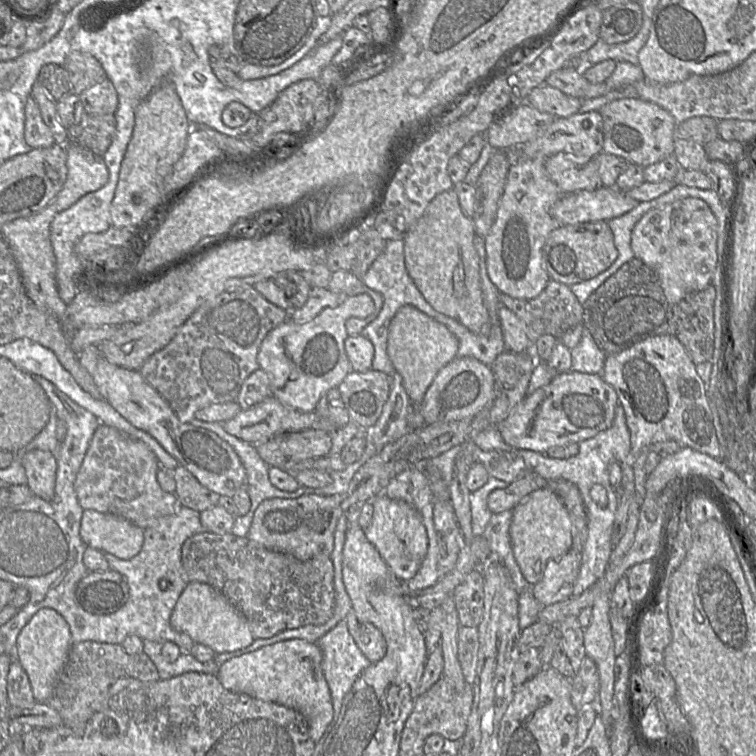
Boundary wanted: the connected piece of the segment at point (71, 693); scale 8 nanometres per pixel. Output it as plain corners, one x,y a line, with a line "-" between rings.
76,642
72,644
64,668
45,703
59,713
65,727
81,736
89,719
106,708
109,691
121,678
133,678
143,682
160,680
156,666
145,652
128,654
122,644

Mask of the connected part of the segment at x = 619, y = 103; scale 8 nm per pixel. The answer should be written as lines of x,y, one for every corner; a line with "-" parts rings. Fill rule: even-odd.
622,98
604,105
599,113
603,119
602,152
626,159
631,164
647,167
674,154
674,130
677,123
674,117
655,103
640,98

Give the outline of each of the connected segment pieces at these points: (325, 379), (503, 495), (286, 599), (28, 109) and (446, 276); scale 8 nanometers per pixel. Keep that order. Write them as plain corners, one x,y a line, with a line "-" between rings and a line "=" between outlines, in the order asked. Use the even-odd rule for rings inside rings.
366,294
340,299
336,308
324,309
307,323
295,324
290,320
281,323
265,336
260,345
257,363
269,377
271,396
301,412
314,411
320,397
329,389
337,388
351,371
344,349
344,342
348,336
345,328
346,321
349,318
365,318
374,311
374,302
=
528,473
504,489
491,492
487,499
489,510
498,514
514,507
528,494
547,487
548,480
536,473
=
205,531
194,534
184,542
181,561
189,582
197,581
213,586
238,607
248,621
254,640
271,638
282,631
307,625
321,625
333,615
335,606
333,564
328,556
317,556
302,561
263,548
247,537
=
32,96
25,104
24,139
32,149
47,148
55,143
53,134
43,121
39,106
=
453,189
437,195
404,236
405,267
416,287
437,312
449,316
471,332
488,335
491,321
483,302
479,257
474,246
473,220
466,217

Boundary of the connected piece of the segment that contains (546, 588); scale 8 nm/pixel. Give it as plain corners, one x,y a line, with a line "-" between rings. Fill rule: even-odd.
570,549
559,559
547,563
542,578
532,586
535,599
549,606
572,596
582,561
582,552

